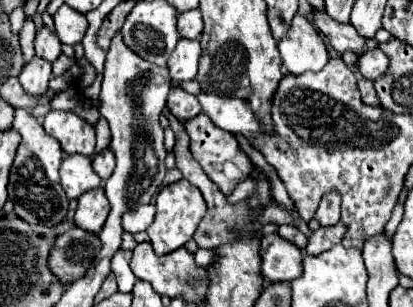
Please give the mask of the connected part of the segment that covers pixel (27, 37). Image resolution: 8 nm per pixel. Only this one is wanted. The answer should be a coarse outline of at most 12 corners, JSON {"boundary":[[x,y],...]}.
{"boundary":[[27,16],[21,28],[23,58],[29,62],[33,52],[35,22]]}

